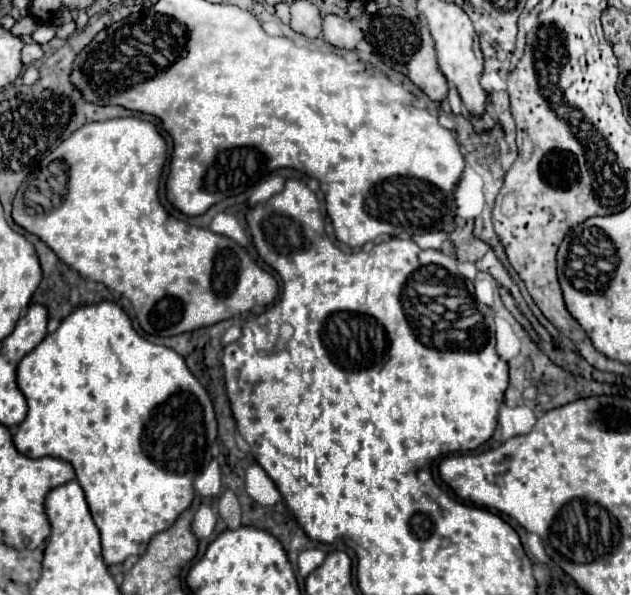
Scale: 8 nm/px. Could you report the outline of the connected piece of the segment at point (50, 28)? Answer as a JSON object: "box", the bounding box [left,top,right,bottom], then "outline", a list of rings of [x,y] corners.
{"box":[31,23,57,45],"outline":[[[43,23],[31,37],[33,37],[39,45],[45,45],[45,43],[49,43],[49,41],[55,37],[55,33],[57,33],[57,25],[55,25],[55,23]]]}

